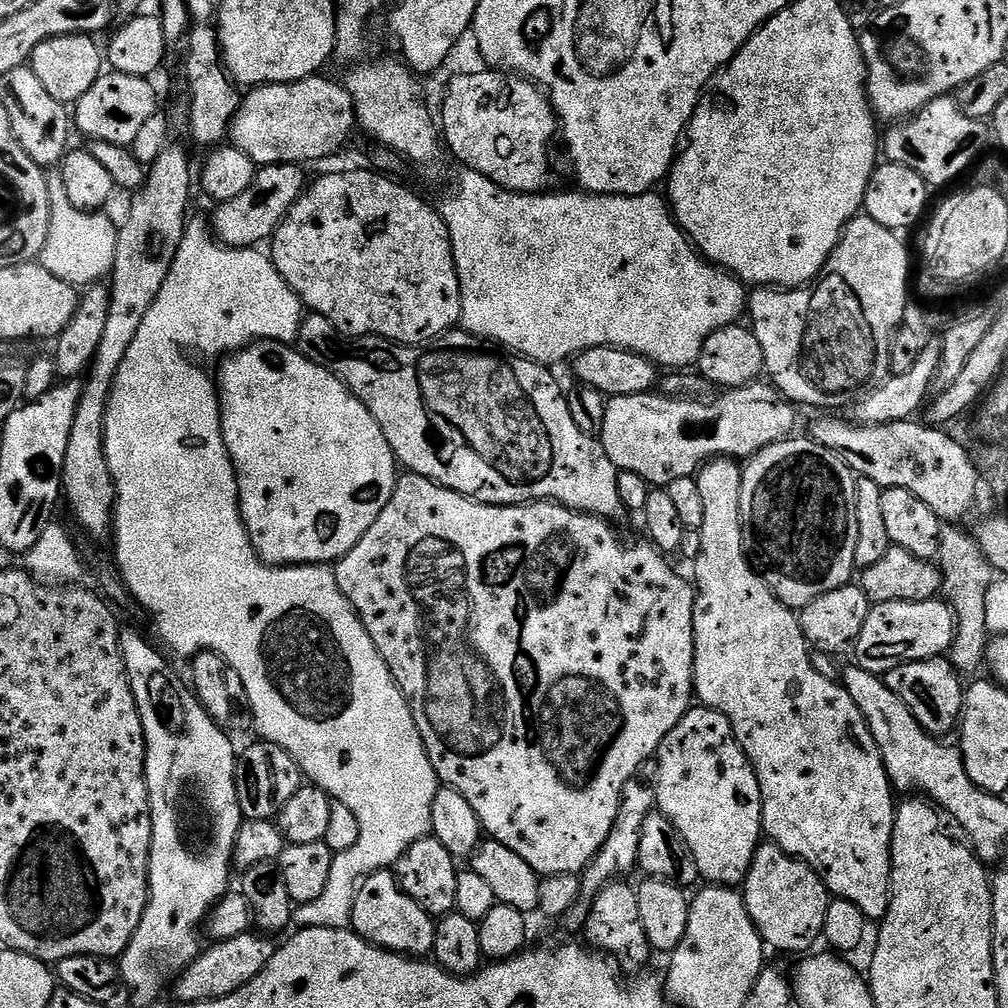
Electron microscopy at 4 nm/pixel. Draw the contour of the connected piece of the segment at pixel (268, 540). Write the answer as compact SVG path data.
M257 340L256 343L239 349L223 361L218 375L218 395L220 397L220 417L222 418L222 434L226 442L226 450L232 459L232 465L236 471L236 481L240 491L240 513L244 519L246 530L252 539L254 550L265 564L287 566L290 564L323 564L339 561L340 557L354 547L374 526L378 514L390 502L390 498L396 489L398 479L398 461L392 453L390 442L386 442L386 434L382 434L382 426L366 410L366 406L356 397L350 389L340 381L330 370L310 362L295 347L279 340Z

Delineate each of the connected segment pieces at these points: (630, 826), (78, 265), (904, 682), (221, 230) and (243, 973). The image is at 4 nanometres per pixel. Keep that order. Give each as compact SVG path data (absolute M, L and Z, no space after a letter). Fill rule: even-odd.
M653 758L642 762L638 770L626 782L622 790L622 802L618 806L618 818L614 818L614 826L610 826L610 834L606 834L606 842L598 850L587 868L582 873L580 881L580 899L584 902L591 902L596 899L610 881L616 882L627 874L631 868L638 865L638 842L642 842L642 822L651 812L657 811L656 807L656 783L658 782L658 759Z
M59 171L47 173L50 194L50 230L46 234L44 249L39 254L38 263L54 278L77 286L87 286L103 281L116 265L117 225L112 225L108 216L96 212L83 212L70 202L66 195L66 182L62 182Z
M936 656L932 660L903 664L883 673L882 679L890 690L894 690L894 694L898 694L898 698L902 698L902 702L906 702L906 706L910 706L914 718L918 718L931 736L944 738L947 732L957 731L964 710L965 685L951 659Z
M266 164L257 171L254 182L238 194L238 198L230 198L215 205L216 213L210 216L210 227L215 239L229 248L256 248L260 243L271 241L272 235L276 233L284 217L294 206L294 202L304 193L306 179L304 180L305 169L298 164Z
M251 931L244 932L229 940L221 940L213 943L213 948L205 947L200 957L189 968L185 968L175 981L176 996L182 1003L194 1006L203 1000L217 1000L223 996L229 996L237 992L246 982L258 978L262 970L270 962L270 958L277 950L277 941L264 934L252 936Z

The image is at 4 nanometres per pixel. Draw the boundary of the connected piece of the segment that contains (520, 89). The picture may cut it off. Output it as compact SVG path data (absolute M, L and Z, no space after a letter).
M499 70L483 71L460 76L448 88L448 97L444 100L444 128L442 124L442 136L446 141L447 151L449 148L461 160L459 163L463 167L490 178L490 182L506 190L543 193L549 187L548 143L551 142L552 135L557 135L558 132L552 102L537 85L523 76Z

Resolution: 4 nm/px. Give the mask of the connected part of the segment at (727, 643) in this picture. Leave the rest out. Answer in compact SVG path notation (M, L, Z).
M713 458L695 475L698 491L702 493L702 503L706 509L702 517L700 537L702 550L700 557L694 562L696 568L696 605L694 606L694 696L703 707L718 710L730 722L736 740L758 778L758 786L762 794L762 832L771 843L777 844L786 854L795 860L808 864L818 874L818 878L828 887L829 893L837 900L854 902L858 910L867 916L869 921L879 922L888 913L888 898L892 891L892 831L896 821L897 805L892 804L894 789L888 781L888 771L882 762L882 754L878 750L878 742L874 742L874 734L870 734L870 726L866 726L866 718L862 718L862 710L854 706L854 698L845 690L843 683L822 678L812 665L812 652L800 629L800 617L791 608L787 608L779 598L768 589L768 584L755 571L744 550L742 534L742 514L740 499L742 498L742 468L735 459Z

